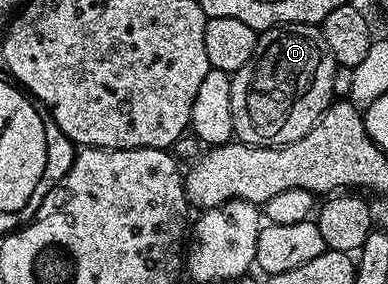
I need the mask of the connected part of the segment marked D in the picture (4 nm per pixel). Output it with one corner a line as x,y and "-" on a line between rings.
282,23
269,28
268,31
260,32
255,45
255,53
251,53
251,61
247,61
247,65
243,65
243,69
232,72
231,75
231,125
234,136
240,142
248,143
250,147
286,147
288,143
299,141
299,137
306,135
321,120
322,113
329,108
330,103
334,102
335,96
332,86
335,82
338,66
331,49
327,49
325,32
320,26
312,23

